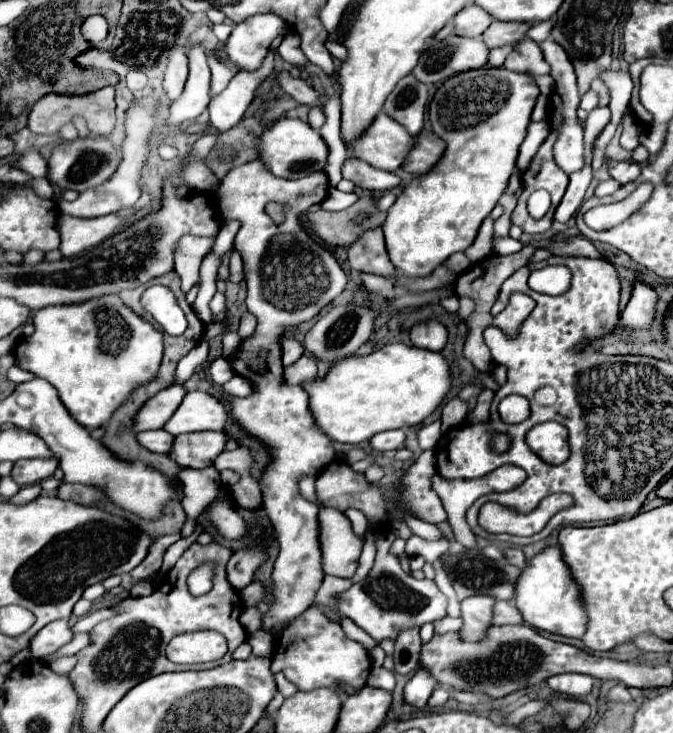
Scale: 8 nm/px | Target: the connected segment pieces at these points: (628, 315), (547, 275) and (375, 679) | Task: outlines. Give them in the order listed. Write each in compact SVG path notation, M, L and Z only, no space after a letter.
M641 282L633 286L631 300L621 312L619 326L623 328L649 328L657 310L657 292Z
M545 266L541 270L533 270L529 276L529 286L535 292L559 296L571 286L571 270L567 266Z
M383 666L373 668L371 674L369 674L367 684L375 686L375 688L383 688L383 690L393 690L395 688L395 676L393 676L391 670L385 670Z

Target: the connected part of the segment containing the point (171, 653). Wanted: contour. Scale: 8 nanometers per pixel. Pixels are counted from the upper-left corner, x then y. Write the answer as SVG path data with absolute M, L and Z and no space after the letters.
M213 630L187 632L175 636L167 646L167 658L179 664L211 662L223 658L227 652L227 640Z

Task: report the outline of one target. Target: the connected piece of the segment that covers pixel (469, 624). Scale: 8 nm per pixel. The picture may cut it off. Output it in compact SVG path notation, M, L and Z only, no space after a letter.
M471 596L461 602L463 626L459 636L463 636L465 642L479 642L487 636L493 618L493 604L495 598L491 596Z

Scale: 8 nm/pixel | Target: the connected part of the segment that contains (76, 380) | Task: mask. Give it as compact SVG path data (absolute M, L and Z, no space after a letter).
M119 296L71 306L47 306L35 314L33 324L35 332L25 338L22 354L15 349L15 364L51 382L67 412L87 430L103 428L117 406L159 372L163 334L127 308Z

